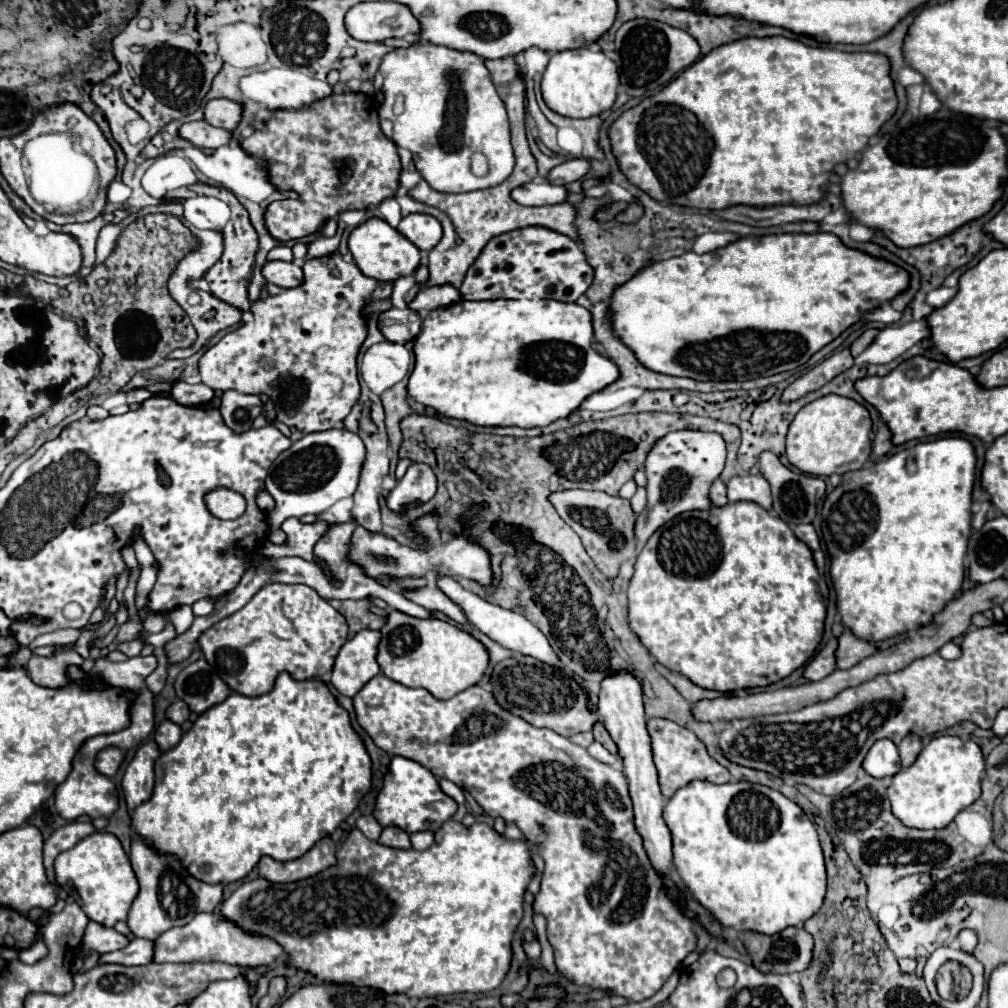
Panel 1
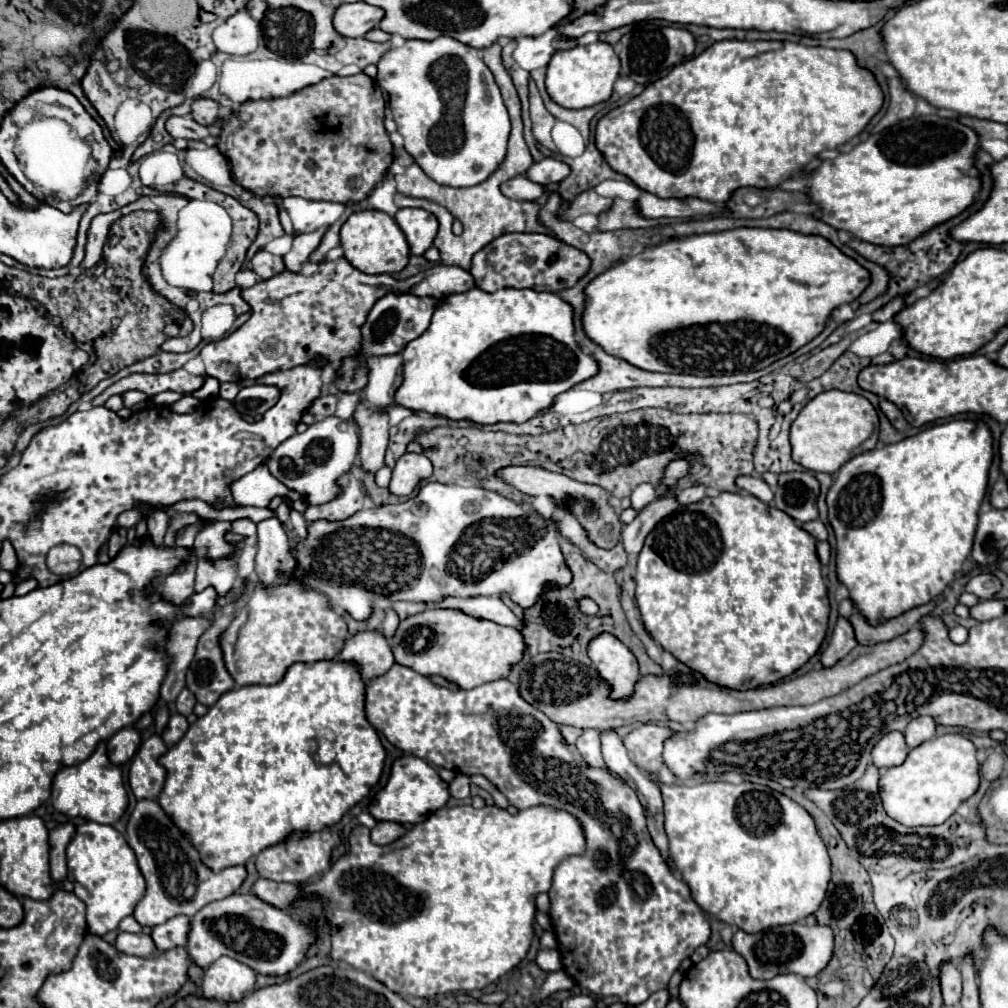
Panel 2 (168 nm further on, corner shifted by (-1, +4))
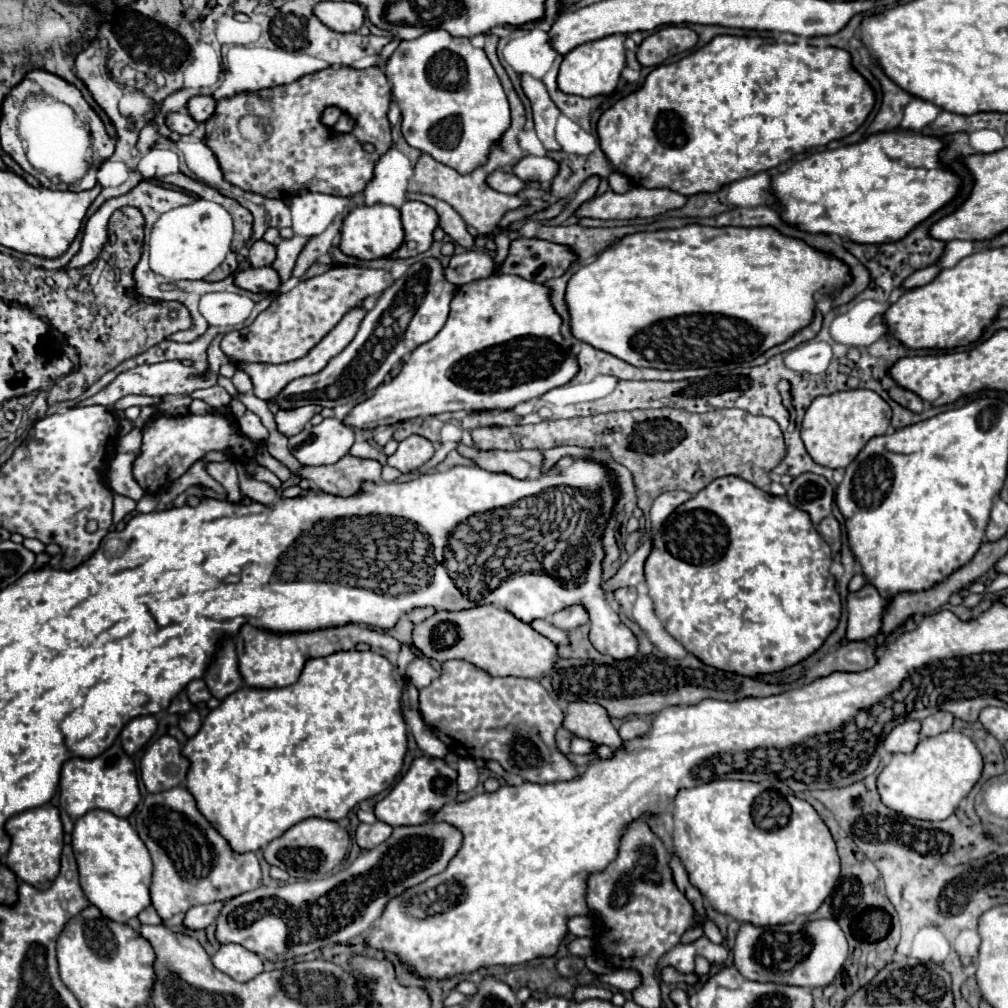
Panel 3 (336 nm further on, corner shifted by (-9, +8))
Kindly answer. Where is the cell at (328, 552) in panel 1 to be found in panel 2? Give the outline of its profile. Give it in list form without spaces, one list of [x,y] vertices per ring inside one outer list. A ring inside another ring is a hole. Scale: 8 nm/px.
[[[346,472],[340,476],[340,496],[336,500],[330,500],[328,504],[310,506],[304,516],[308,522],[314,520],[344,520],[352,516],[354,512],[368,506],[368,494],[364,490],[364,484],[360,478],[356,478],[354,472]]]

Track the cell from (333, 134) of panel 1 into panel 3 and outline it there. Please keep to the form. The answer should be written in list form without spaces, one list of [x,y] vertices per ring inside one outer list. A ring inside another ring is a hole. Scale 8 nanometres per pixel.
[[[330,66],[312,76],[302,76],[292,84],[258,92],[242,92],[220,100],[214,116],[206,120],[206,144],[218,158],[224,178],[242,190],[284,202],[306,192],[354,196],[366,188],[374,176],[376,162],[392,148],[388,122],[390,100],[392,88],[380,68],[372,66],[366,70],[356,70],[348,66]],[[326,106],[336,106],[346,112],[354,120],[354,130],[350,134],[338,134],[334,128],[324,126],[320,116]]]

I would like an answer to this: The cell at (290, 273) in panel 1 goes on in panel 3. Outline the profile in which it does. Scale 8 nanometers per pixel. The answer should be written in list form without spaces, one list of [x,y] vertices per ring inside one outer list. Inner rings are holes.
[[[258,240],[252,244],[250,248],[250,264],[254,268],[262,268],[262,266],[272,266],[272,262],[276,260],[276,246],[264,242],[264,240]]]

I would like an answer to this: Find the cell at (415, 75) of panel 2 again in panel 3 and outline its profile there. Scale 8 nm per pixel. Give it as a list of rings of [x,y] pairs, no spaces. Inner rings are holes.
[[[438,28],[414,40],[400,40],[386,64],[386,78],[392,82],[392,94],[402,112],[402,134],[406,142],[454,168],[458,174],[470,174],[484,166],[492,146],[512,124],[508,98],[504,96],[504,88],[486,58],[486,52],[482,48],[474,48],[468,38],[450,36]]]

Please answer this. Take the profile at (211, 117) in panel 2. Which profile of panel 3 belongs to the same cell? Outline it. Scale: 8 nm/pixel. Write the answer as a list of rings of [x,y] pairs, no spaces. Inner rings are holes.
[[[194,96],[188,102],[188,112],[196,122],[206,122],[216,110],[216,100],[212,96]]]

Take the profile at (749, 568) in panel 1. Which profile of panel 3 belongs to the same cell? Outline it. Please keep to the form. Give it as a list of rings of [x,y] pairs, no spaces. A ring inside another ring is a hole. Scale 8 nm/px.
[[[724,476],[716,478],[712,484],[708,484],[704,490],[698,492],[698,496],[690,498],[682,506],[678,506],[666,522],[660,526],[660,530],[654,534],[652,552],[646,558],[646,584],[650,590],[650,598],[654,602],[656,616],[662,620],[666,632],[676,638],[690,654],[694,654],[700,662],[720,668],[724,672],[734,672],[740,676],[760,676],[760,674],[774,674],[784,668],[790,668],[808,656],[812,656],[824,640],[832,634],[832,630],[838,626],[840,620],[840,596],[836,592],[836,580],[828,572],[832,564],[832,552],[826,540],[818,534],[814,528],[810,516],[788,504],[788,500],[782,500],[778,496],[772,496],[754,484],[748,484],[746,480],[740,480],[738,476]]]

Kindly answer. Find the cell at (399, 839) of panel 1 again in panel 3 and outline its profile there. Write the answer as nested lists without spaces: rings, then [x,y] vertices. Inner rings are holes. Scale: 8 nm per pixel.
[[[376,822],[372,826],[360,824],[358,830],[356,830],[356,842],[358,842],[360,848],[370,850],[370,848],[376,848],[378,844],[382,844],[392,834],[392,830],[394,828],[386,822]]]

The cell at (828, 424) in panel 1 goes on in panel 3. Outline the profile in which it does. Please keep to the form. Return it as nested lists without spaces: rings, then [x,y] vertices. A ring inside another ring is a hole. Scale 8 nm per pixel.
[[[844,390],[828,396],[818,396],[806,410],[800,432],[804,446],[816,464],[828,468],[846,468],[870,438],[886,434],[890,418],[890,406],[876,392]]]

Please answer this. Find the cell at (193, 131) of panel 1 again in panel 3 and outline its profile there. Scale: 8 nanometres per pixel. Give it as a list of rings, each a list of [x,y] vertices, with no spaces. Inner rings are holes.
[[[180,110],[180,112],[174,112],[172,116],[168,116],[166,126],[178,134],[192,134],[198,128],[198,122],[186,110]]]

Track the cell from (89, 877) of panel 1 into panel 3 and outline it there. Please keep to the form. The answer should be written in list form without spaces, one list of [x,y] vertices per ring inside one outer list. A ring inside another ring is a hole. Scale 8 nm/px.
[[[92,810],[74,822],[72,848],[78,862],[80,886],[90,904],[94,904],[108,920],[124,924],[150,906],[152,860],[128,820],[106,810]]]

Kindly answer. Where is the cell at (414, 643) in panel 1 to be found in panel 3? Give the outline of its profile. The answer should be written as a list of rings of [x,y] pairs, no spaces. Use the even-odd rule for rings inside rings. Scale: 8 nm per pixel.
[[[476,606],[458,612],[438,610],[434,616],[414,626],[412,646],[420,650],[424,658],[434,658],[440,664],[448,660],[464,660],[490,676],[540,678],[552,668],[552,660],[556,660],[554,642],[496,606]]]

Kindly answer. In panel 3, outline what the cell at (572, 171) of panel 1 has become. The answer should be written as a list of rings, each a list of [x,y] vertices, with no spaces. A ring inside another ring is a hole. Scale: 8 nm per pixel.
[[[524,156],[516,166],[514,174],[524,182],[552,182],[558,176],[558,162],[548,156]]]

